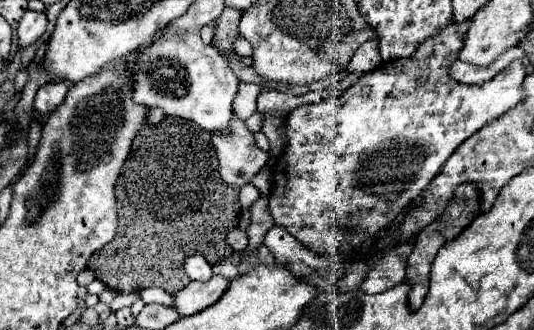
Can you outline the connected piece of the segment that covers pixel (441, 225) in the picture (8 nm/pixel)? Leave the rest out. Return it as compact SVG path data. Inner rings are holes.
M458 185L458 187L454 189L452 199L450 199L448 207L444 209L444 213L442 213L438 219L434 219L430 225L426 225L426 227L418 233L418 237L416 237L416 241L414 241L414 251L412 251L410 257L408 257L408 273L406 273L406 281L408 281L408 285L410 285L410 291L408 291L408 307L410 307L410 311L412 311L412 309L418 309L418 307L422 305L422 299L426 297L430 265L432 265L438 249L440 249L444 243L456 239L458 233L462 233L462 231L472 223L472 219L478 215L478 207L480 207L480 205L478 205L478 191L476 191L476 187L474 187L474 185Z

